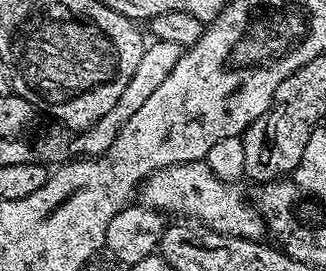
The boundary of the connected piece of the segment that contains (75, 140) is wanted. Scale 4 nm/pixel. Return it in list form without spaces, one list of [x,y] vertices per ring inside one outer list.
[[[152,41],[145,46],[142,61],[138,61],[138,69],[134,69],[134,77],[130,77],[130,85],[126,85],[126,89],[122,89],[122,97],[118,97],[118,101],[114,101],[114,109],[110,109],[110,113],[106,113],[98,120],[93,127],[88,127],[85,131],[73,134],[69,137],[64,135],[48,135],[40,143],[39,158],[44,161],[48,159],[63,160],[71,152],[73,156],[80,157],[99,157],[110,149],[110,145],[116,139],[116,133],[120,130],[127,119],[134,117],[134,113],[138,113],[138,109],[142,109],[142,104],[146,102],[146,97],[150,97],[150,93],[154,93],[154,89],[158,89],[158,85],[162,85],[162,81],[166,81],[166,77],[170,77],[170,71],[174,69],[174,65],[178,65],[182,48],[177,44],[170,44],[168,41]]]

